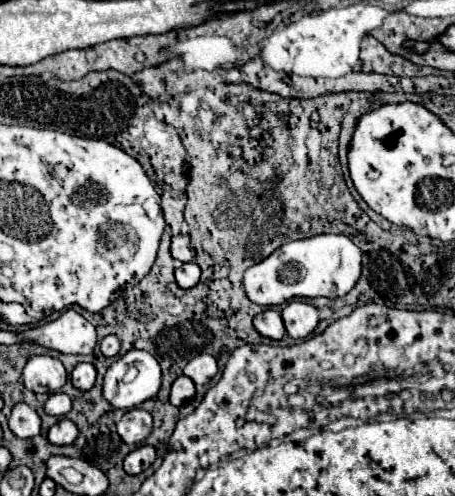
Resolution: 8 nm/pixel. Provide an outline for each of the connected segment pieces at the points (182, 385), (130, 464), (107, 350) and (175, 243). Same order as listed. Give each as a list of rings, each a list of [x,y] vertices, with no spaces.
[[[185,375],[177,377],[173,381],[173,385],[171,385],[171,395],[169,395],[171,405],[179,407],[179,405],[191,401],[193,397],[195,397],[195,383],[189,377],[185,377]]]
[[[151,445],[137,447],[135,451],[131,451],[131,453],[125,457],[125,471],[127,471],[129,475],[139,475],[139,473],[143,473],[145,469],[149,469],[153,461],[155,461],[155,449],[153,449]]]
[[[107,335],[103,341],[101,341],[101,353],[105,355],[105,357],[115,357],[117,353],[119,353],[119,347],[121,347],[121,343],[119,343],[119,339],[115,337],[115,335]]]
[[[175,235],[175,239],[171,239],[171,255],[181,263],[193,261],[195,251],[189,245],[189,235]]]

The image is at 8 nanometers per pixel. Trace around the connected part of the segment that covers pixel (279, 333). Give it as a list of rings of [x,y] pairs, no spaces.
[[[273,309],[255,315],[253,325],[263,337],[269,337],[269,339],[281,339],[285,335],[285,325],[283,325],[281,313],[273,311]]]

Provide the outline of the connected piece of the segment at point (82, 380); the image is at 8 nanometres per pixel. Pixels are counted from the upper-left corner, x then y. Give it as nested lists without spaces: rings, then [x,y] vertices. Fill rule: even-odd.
[[[79,363],[71,373],[73,387],[77,387],[79,391],[89,391],[95,383],[95,375],[97,375],[97,371],[91,363]]]

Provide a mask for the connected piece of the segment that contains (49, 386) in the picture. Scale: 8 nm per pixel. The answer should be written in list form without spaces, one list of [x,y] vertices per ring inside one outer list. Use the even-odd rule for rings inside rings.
[[[49,355],[31,357],[23,369],[23,383],[33,393],[57,393],[67,381],[65,367]]]

